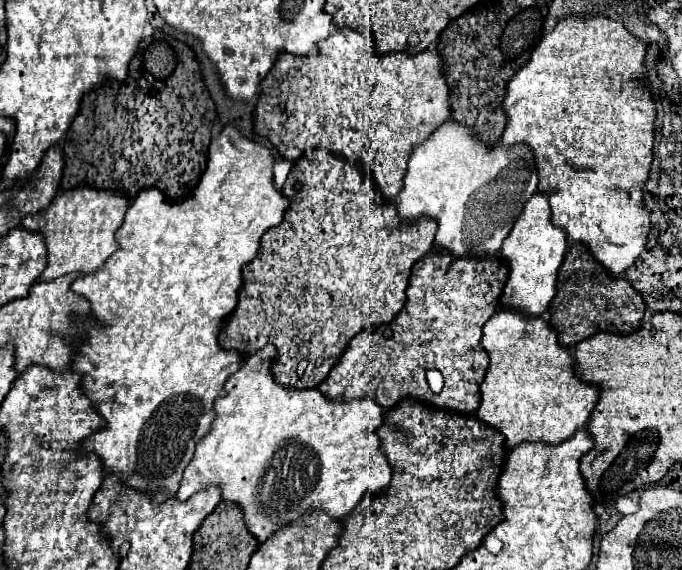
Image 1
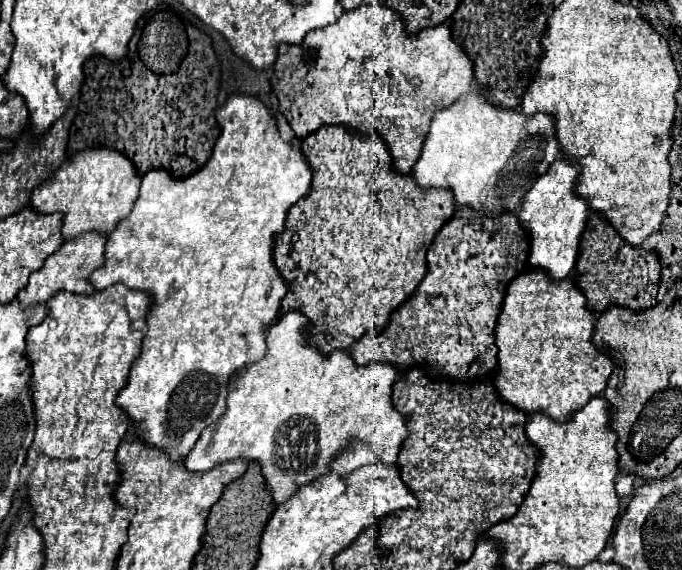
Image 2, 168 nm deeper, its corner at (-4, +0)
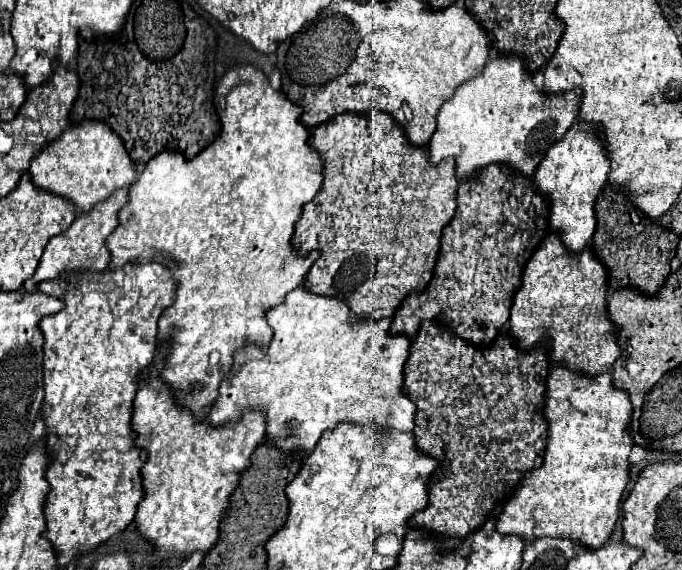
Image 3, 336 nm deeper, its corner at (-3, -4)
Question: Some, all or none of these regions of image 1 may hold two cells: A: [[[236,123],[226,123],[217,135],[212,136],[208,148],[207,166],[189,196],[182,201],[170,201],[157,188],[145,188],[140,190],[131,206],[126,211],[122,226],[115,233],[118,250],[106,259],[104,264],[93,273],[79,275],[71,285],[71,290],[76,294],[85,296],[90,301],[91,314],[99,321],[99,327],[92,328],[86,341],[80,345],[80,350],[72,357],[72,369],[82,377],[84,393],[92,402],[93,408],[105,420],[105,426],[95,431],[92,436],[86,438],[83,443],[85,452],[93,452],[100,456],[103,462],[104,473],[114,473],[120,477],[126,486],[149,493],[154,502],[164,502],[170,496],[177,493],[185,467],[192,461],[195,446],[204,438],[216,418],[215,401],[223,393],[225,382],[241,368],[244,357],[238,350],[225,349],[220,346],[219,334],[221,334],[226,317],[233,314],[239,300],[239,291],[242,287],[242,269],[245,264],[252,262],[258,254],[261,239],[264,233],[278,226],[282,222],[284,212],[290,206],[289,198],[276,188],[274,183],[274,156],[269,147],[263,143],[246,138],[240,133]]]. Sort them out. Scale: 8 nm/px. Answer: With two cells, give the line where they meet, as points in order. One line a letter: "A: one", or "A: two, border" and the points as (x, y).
A: one

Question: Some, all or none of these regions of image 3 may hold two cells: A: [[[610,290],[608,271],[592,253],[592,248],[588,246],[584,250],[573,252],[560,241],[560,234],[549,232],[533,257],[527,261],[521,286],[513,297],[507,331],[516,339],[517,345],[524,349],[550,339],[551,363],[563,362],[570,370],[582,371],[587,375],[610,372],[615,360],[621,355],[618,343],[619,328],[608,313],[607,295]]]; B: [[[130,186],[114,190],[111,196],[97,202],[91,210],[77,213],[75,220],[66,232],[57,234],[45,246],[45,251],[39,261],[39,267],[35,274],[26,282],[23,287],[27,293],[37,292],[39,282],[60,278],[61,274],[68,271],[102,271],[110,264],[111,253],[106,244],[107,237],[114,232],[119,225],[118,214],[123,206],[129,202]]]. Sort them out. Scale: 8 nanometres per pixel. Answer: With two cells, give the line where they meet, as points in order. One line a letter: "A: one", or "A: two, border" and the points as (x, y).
A: one
B: one

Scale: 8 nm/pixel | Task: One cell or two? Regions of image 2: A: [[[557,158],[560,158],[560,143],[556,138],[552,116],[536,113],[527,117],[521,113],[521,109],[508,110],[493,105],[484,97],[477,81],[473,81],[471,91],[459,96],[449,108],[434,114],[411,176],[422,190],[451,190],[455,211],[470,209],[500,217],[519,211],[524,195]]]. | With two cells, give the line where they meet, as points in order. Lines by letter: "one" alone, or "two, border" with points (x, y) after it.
A: one

